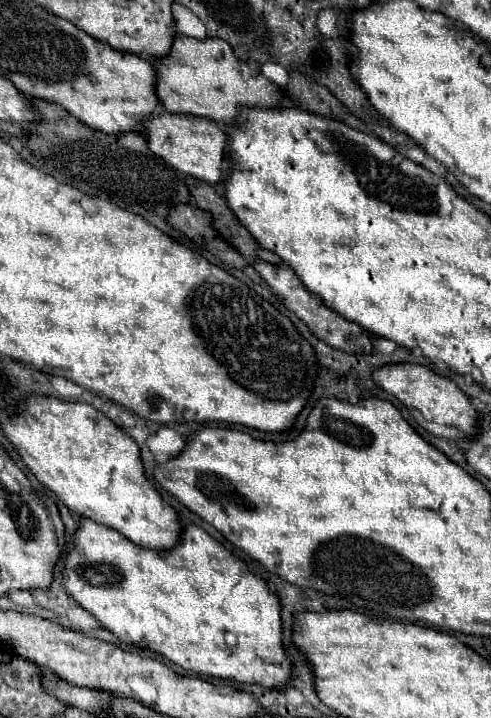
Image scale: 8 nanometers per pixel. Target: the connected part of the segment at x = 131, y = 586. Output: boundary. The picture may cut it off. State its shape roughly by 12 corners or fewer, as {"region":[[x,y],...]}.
{"region":[[82,519],[64,587],[120,641],[282,691],[278,595],[204,529]]}

